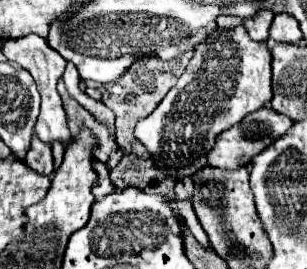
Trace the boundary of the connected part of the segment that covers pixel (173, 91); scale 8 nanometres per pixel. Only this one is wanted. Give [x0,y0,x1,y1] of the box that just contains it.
[134,28,272,178]

